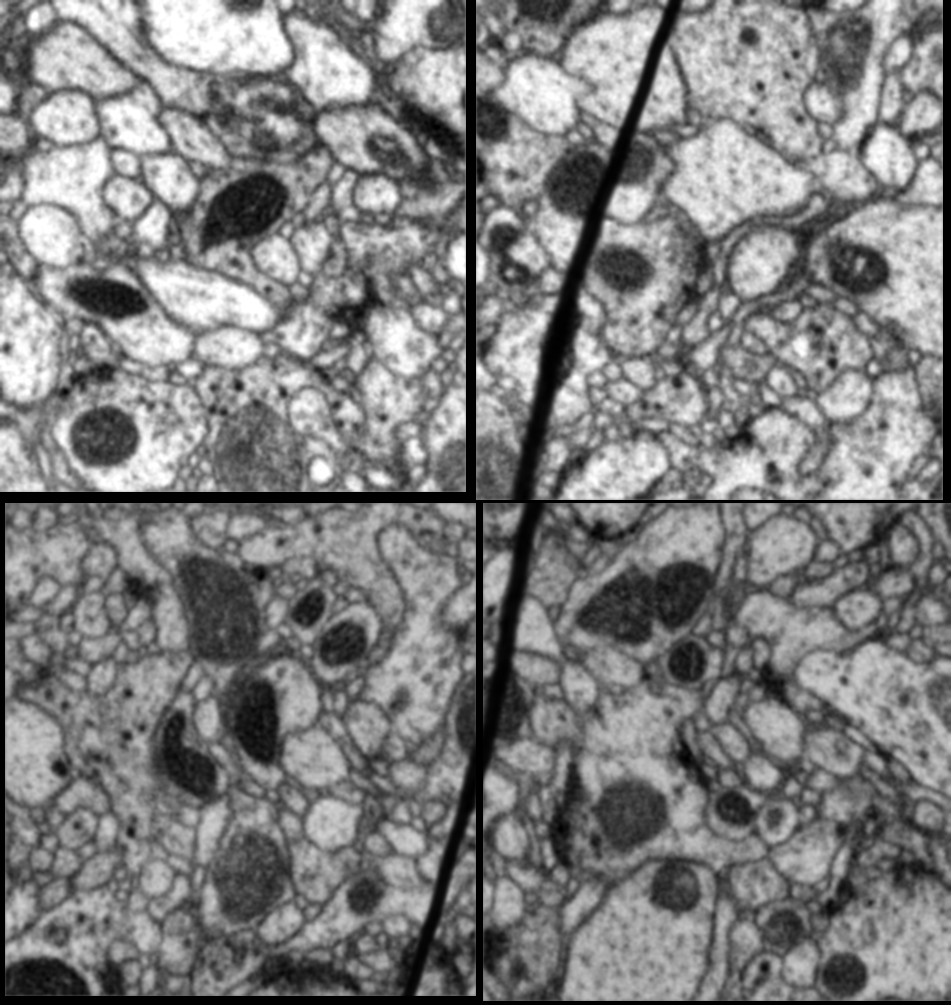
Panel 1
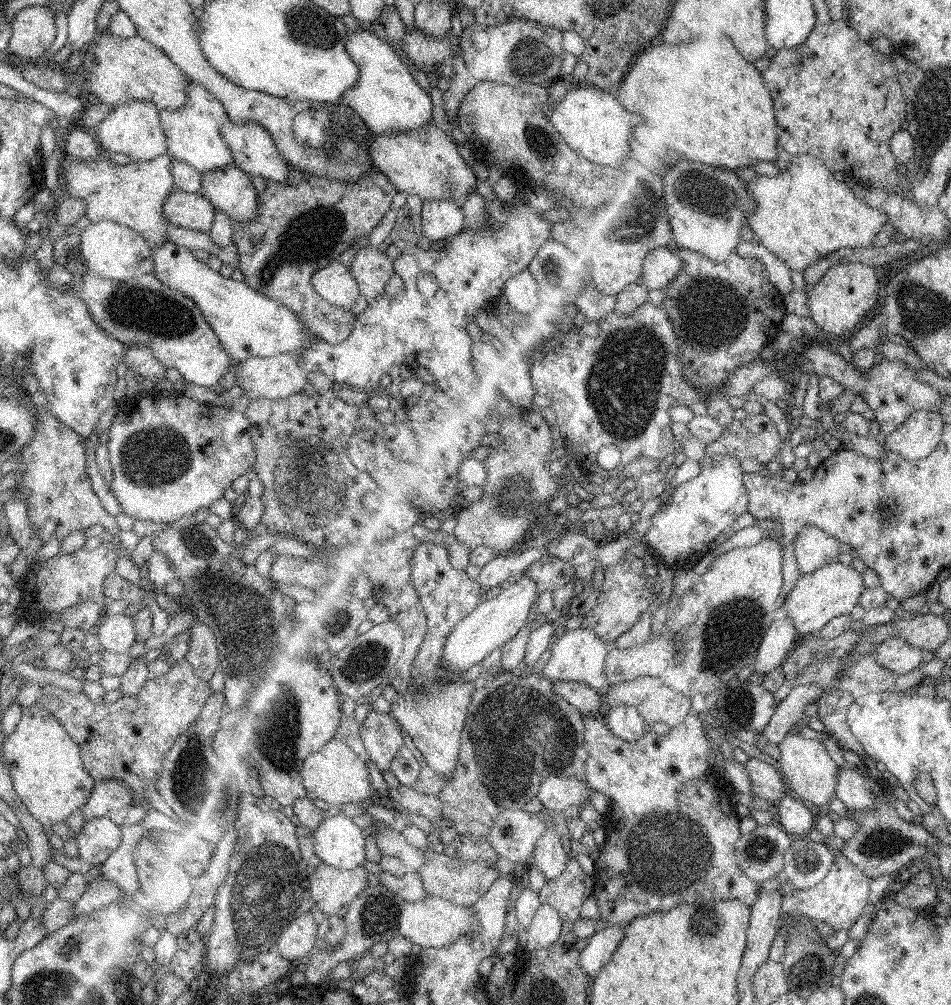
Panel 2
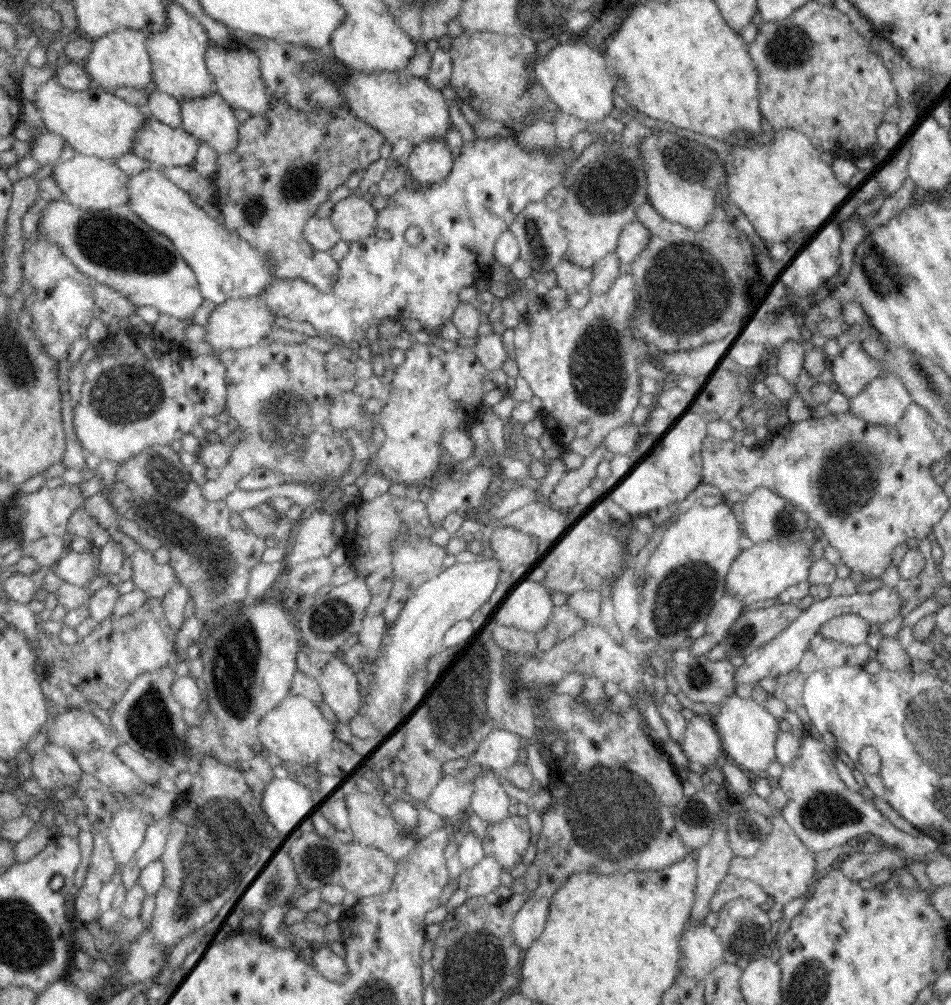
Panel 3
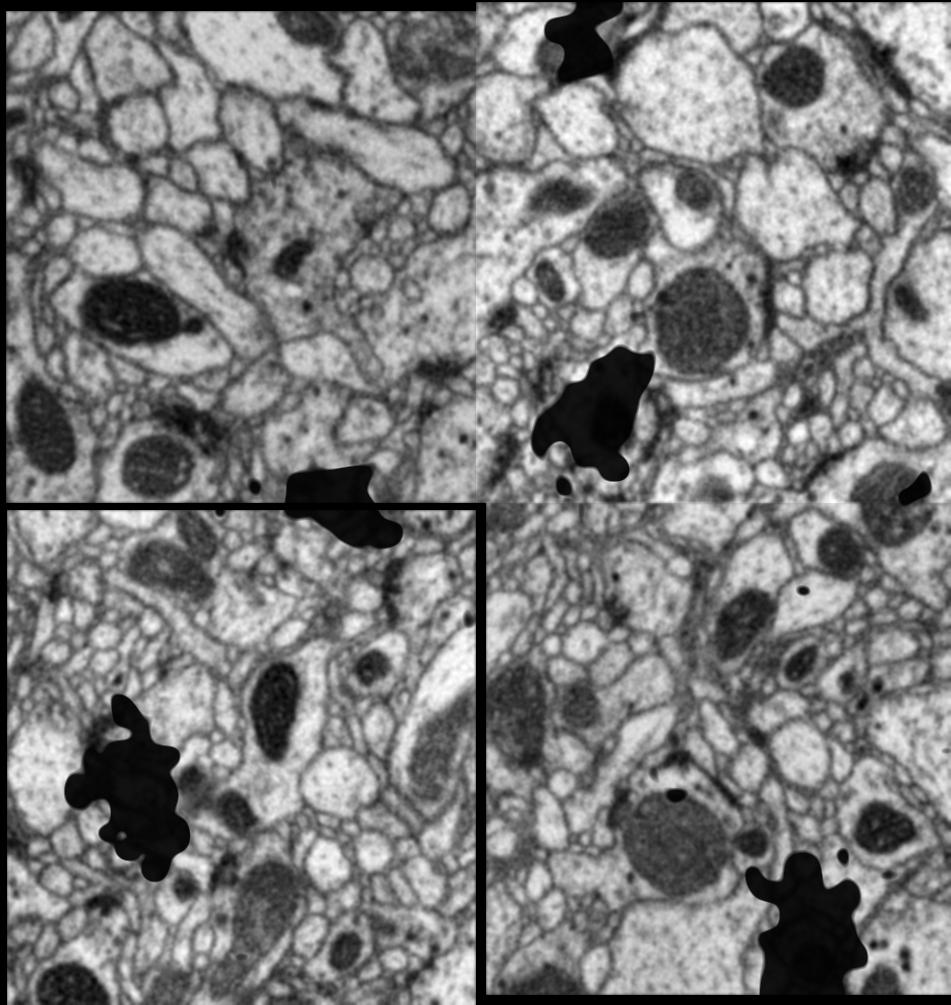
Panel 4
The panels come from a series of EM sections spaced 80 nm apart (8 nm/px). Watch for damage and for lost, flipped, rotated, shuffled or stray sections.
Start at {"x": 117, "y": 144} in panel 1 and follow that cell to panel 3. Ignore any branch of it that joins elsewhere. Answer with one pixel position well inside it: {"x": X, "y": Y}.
{"x": 180, "y": 63}

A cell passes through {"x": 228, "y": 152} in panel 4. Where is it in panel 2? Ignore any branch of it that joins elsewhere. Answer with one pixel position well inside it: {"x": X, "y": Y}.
{"x": 228, "y": 188}

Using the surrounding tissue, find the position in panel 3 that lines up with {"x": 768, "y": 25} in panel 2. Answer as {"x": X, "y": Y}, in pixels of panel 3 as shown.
{"x": 759, "y": 1}

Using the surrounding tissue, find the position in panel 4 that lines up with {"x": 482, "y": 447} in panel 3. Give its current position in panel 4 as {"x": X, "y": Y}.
{"x": 505, "y": 487}

